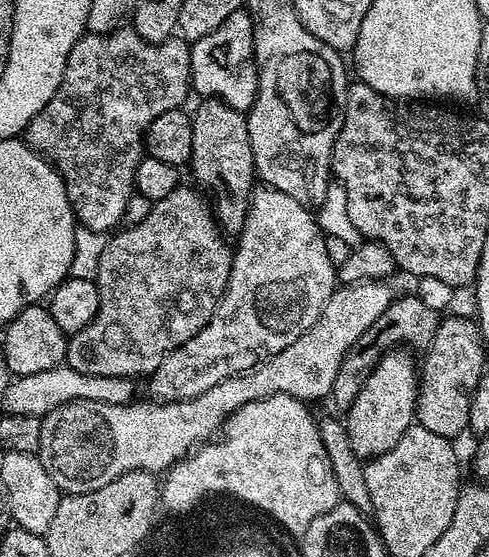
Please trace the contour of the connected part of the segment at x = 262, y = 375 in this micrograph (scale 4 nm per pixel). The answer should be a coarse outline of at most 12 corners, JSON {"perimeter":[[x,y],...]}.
{"perimeter":[[340,284],[317,323],[184,401],[77,399],[41,418],[64,494],[162,474],[245,403],[326,398],[391,305]]}

